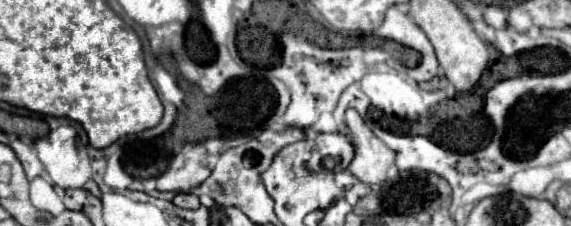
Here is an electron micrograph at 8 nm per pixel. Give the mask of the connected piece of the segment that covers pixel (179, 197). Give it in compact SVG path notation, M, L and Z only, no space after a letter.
M175 194L173 204L179 206L179 208L189 208L189 210L195 210L195 208L201 206L201 202L195 194Z

